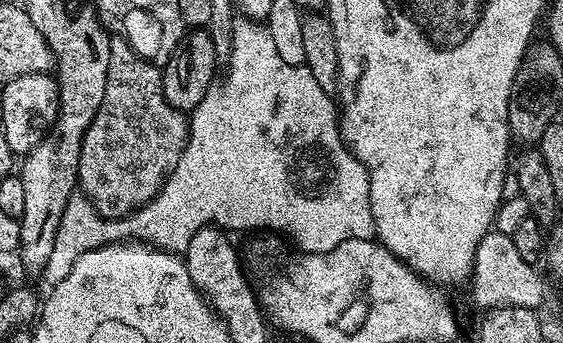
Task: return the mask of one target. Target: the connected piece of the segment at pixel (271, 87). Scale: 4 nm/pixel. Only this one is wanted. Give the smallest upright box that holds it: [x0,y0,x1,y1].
[44,17,375,285]

